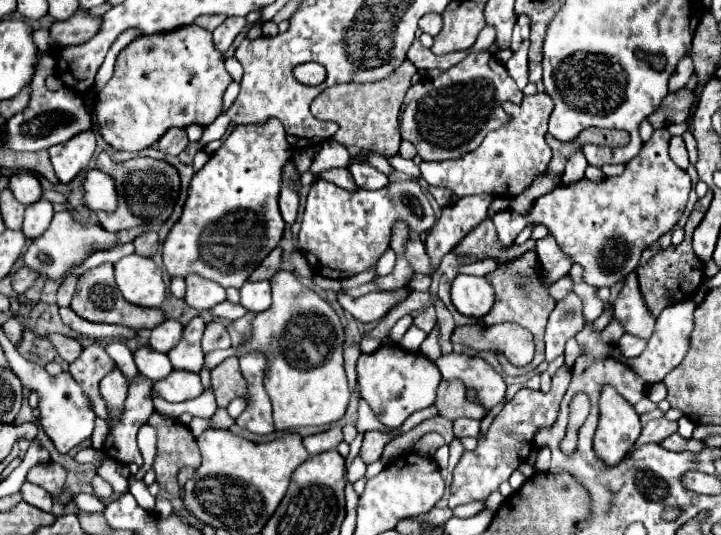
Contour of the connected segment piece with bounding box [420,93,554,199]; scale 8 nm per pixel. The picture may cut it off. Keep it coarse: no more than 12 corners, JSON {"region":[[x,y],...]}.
{"region":[[526,95],[456,161],[422,161],[428,185],[512,199],[546,171],[552,107]]}

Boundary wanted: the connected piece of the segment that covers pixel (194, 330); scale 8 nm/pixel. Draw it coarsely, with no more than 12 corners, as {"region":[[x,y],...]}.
{"region":[[194,317],[168,351],[174,369],[200,373],[202,317]]}

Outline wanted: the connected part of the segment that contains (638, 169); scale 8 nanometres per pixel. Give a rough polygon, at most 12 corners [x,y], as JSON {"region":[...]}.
{"region":[[658,129],[618,177],[580,179],[528,215],[592,287],[636,271],[684,213],[690,177]]}

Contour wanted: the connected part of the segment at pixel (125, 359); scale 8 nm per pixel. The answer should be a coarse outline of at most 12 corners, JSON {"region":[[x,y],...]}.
{"region":[[112,341],[106,347],[108,355],[124,371],[128,381],[138,375],[132,351]]}

